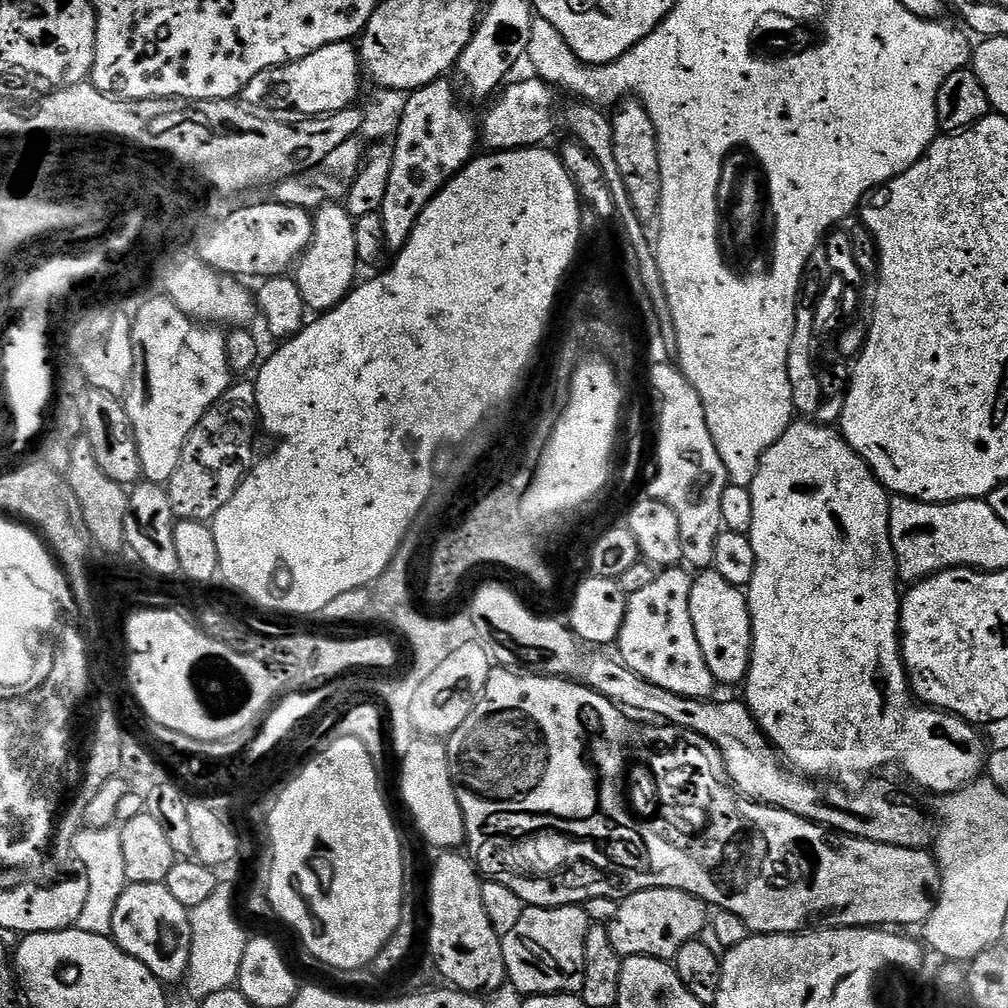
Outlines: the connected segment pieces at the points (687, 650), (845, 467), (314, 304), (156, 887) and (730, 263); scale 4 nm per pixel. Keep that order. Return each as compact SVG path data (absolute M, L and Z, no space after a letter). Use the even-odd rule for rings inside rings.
M665 567L657 571L654 582L627 597L625 621L618 639L619 659L634 674L662 686L679 696L707 700L717 687L716 679L702 658L702 646L698 646L698 634L694 634L694 622L690 618L690 590L694 576L687 567Z
M793 422L786 434L782 434L782 438L778 438L778 442L770 446L770 450L766 450L752 483L754 522L750 535L756 565L754 578L746 589L752 619L752 661L742 685L745 696L743 699L752 711L756 725L763 730L765 738L772 743L783 763L805 778L832 778L835 777L832 776L835 772L872 772L879 764L901 764L905 774L918 787L925 788L928 792L936 792L935 794L957 792L985 771L986 747L984 748L983 738L976 733L979 732L977 725L968 723L952 712L943 712L941 708L917 706L914 703L908 682L908 669L904 666L904 656L900 652L902 588L899 588L901 585L898 583L896 555L890 542L890 493L870 471L867 462L844 441L843 435L835 427L823 428L820 424L812 423L816 422Z
M329 202L315 209L312 216L312 240L304 249L304 255L299 257L294 268L294 279L298 290L302 293L305 309L313 313L323 314L336 308L346 299L357 283L356 247L354 246L354 230L356 221L344 209L343 203Z
M128 884L121 897L118 898L118 904L114 909L113 928L111 939L116 941L119 948L124 951L127 956L133 956L138 962L142 962L142 966L146 966L146 970L150 970L150 974L154 974L160 979L161 984L171 986L185 979L188 974L188 959L190 958L190 946L192 945L192 922L190 919L189 909L182 906L182 902L178 902L178 898L174 898L174 894L170 894L168 887L162 884Z
M744 150L734 152L730 158L726 158L724 152L720 160L716 194L714 194L714 236L720 266L724 266L724 272L732 274L732 270L774 270L776 244L778 244L778 214L774 206L774 194L766 192L764 186L758 182L754 174L754 158Z

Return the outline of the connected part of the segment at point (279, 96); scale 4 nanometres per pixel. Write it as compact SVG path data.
M339 40L322 46L322 50L314 50L314 54L306 54L306 58L289 60L279 68L268 68L262 74L254 74L244 87L242 100L249 109L261 114L287 114L292 118L325 116L357 103L360 80L362 65L357 49L351 43Z

